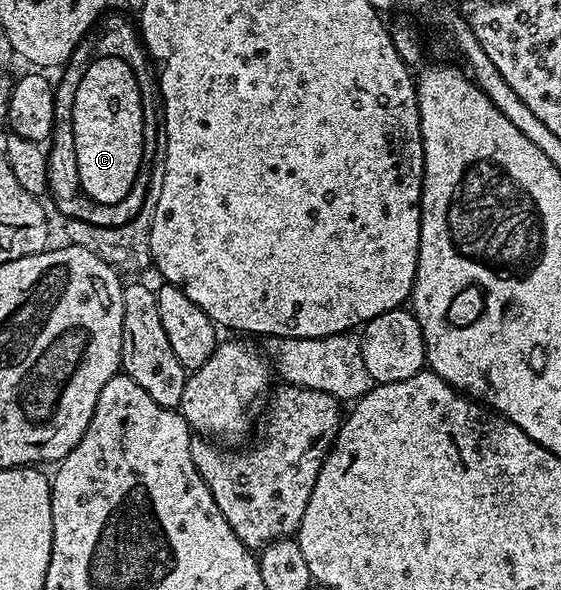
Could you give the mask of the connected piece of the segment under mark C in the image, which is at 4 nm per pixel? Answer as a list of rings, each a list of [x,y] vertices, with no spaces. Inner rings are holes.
[[[98,55],[85,74],[82,75],[82,80],[78,83],[78,94],[74,94],[74,118],[72,119],[72,125],[74,126],[74,154],[78,154],[78,178],[80,179],[82,190],[90,198],[94,198],[94,202],[112,204],[121,202],[126,194],[130,194],[130,190],[134,186],[132,176],[136,176],[136,160],[140,160],[140,110],[143,107],[144,103],[140,97],[140,87],[136,81],[134,70],[125,60],[121,60],[119,55]]]

